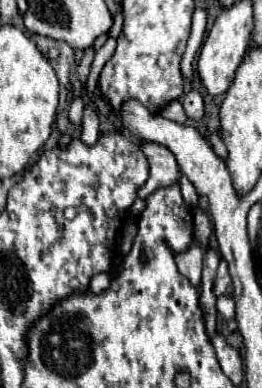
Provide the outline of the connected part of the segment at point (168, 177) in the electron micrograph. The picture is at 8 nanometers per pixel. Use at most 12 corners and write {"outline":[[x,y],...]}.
{"outline":[[140,142],[150,176],[138,188],[144,200],[156,188],[176,184],[180,168],[168,148]]}

